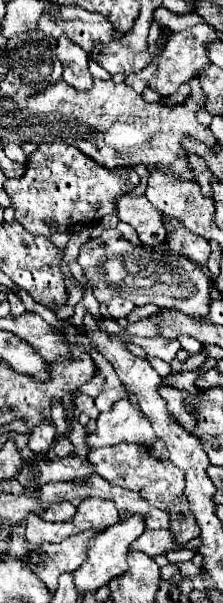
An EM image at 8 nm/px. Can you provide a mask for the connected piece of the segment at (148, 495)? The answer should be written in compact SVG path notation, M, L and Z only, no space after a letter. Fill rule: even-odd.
M118 443L112 447L92 449L88 453L88 461L94 465L94 473L104 477L108 483L132 489L140 493L154 507L166 511L170 517L170 533L174 541L178 541L178 545L186 545L186 541L192 541L200 535L198 523L194 521L194 515L190 513L188 501L184 495L184 473L182 469L174 467L170 461L160 461L152 455L148 447L130 445L130 443Z

